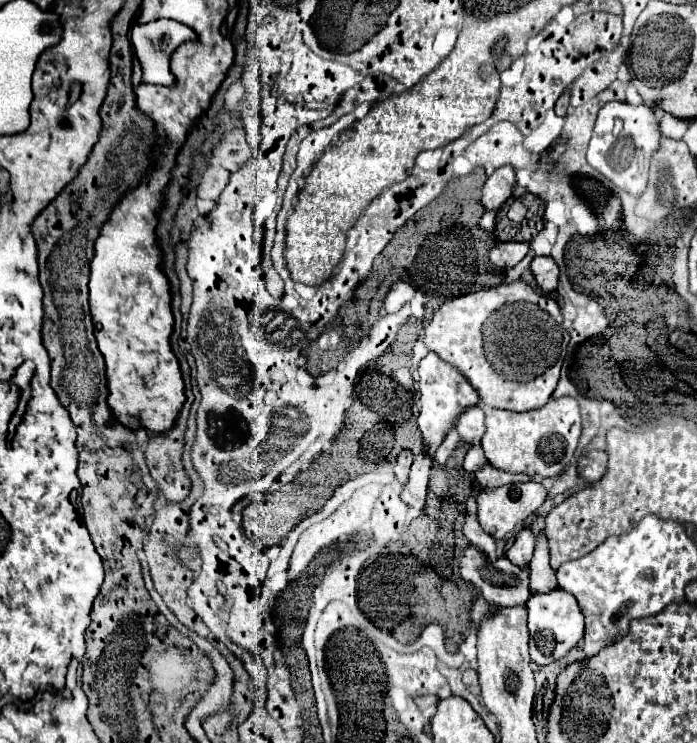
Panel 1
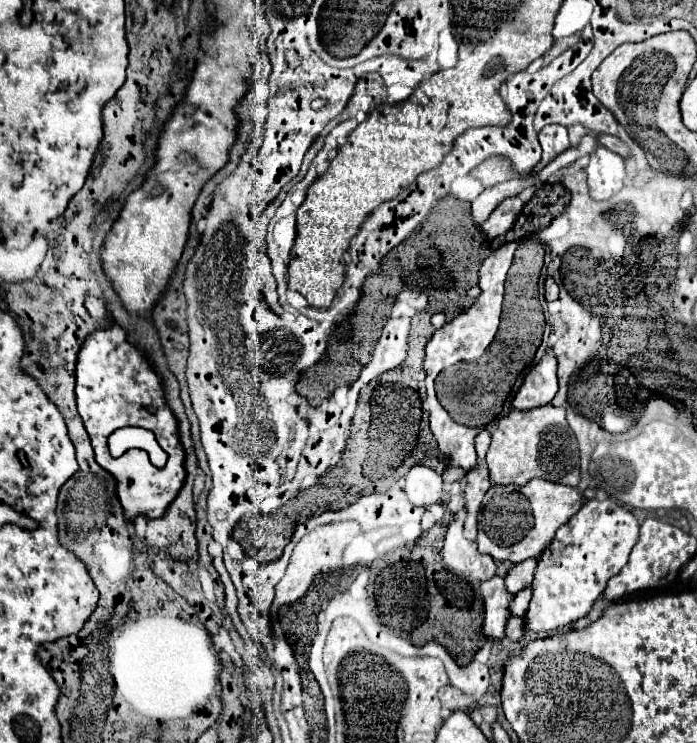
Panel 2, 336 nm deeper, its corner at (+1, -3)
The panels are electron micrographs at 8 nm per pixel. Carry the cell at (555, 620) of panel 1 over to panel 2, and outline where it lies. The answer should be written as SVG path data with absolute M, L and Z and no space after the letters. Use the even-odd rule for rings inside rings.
M613 499L585 501L585 505L557 529L553 545L537 559L531 583L531 603L525 615L527 629L553 631L587 615L597 597L605 591L607 581L627 563L633 545L639 539L639 521Z

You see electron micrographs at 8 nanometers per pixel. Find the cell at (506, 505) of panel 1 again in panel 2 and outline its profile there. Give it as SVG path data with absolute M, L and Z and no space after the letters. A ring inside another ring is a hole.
M533 479L529 481L525 487L519 489L509 489L509 487L497 487L493 485L481 505L481 519L479 519L479 535L477 535L477 545L479 551L493 557L495 561L509 561L513 565L529 559L529 557L539 557L543 553L543 549L547 549L555 537L555 531L571 519L571 515L575 515L581 505L585 503L583 493L579 493L573 487L565 487L565 485L557 485L557 483L549 483L545 479Z

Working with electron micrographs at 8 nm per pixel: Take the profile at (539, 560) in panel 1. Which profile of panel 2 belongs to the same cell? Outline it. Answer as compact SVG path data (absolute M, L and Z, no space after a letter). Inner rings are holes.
M537 407L529 411L513 409L507 417L495 423L491 433L491 447L487 451L487 467L491 481L497 485L525 485L535 477L577 487L579 483L579 451L573 451L571 443L575 435L569 431L565 409L561 407Z

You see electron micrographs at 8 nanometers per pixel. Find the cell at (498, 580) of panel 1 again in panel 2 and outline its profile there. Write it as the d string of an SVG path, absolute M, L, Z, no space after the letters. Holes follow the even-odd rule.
M461 509L459 513L453 515L447 535L445 535L445 545L443 545L441 557L443 557L445 565L449 565L459 575L473 577L475 581L485 581L495 575L497 565L491 557L481 555L477 551L475 543L467 541L463 537L461 523L465 523L465 515L467 515L465 509Z

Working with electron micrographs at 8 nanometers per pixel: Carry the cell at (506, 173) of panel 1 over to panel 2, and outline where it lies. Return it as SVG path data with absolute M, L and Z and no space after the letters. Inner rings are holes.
M511 197L511 199L505 199L493 213L491 217L481 225L483 233L487 235L487 239L495 239L499 235L505 235L517 221L519 213L523 209L523 203L519 197Z

